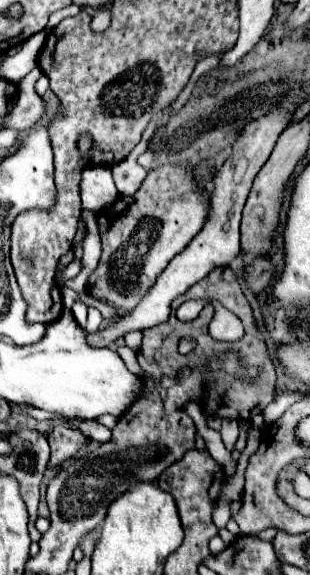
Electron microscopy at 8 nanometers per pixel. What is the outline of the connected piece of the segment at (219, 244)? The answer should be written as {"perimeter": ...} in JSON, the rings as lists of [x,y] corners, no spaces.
{"perimeter":[[[274,110],[268,116],[260,116],[260,120],[252,120],[242,132],[236,136],[232,144],[230,156],[224,160],[224,164],[216,170],[214,174],[214,188],[210,192],[210,210],[204,222],[204,228],[194,236],[194,240],[168,264],[168,268],[160,274],[156,284],[150,288],[150,292],[140,300],[140,304],[128,314],[118,318],[118,322],[110,322],[104,330],[98,330],[94,334],[88,334],[86,340],[88,344],[96,348],[110,346],[116,338],[132,332],[132,330],[142,330],[142,328],[152,328],[156,324],[162,324],[168,320],[170,314],[170,302],[186,292],[192,284],[202,280],[212,268],[216,266],[226,266],[232,258],[238,256],[240,252],[240,214],[244,208],[244,202],[248,198],[248,192],[252,188],[252,180],[258,174],[258,170],[264,166],[268,160],[278,136],[284,132],[284,128],[290,124],[292,114],[286,110]]]}

